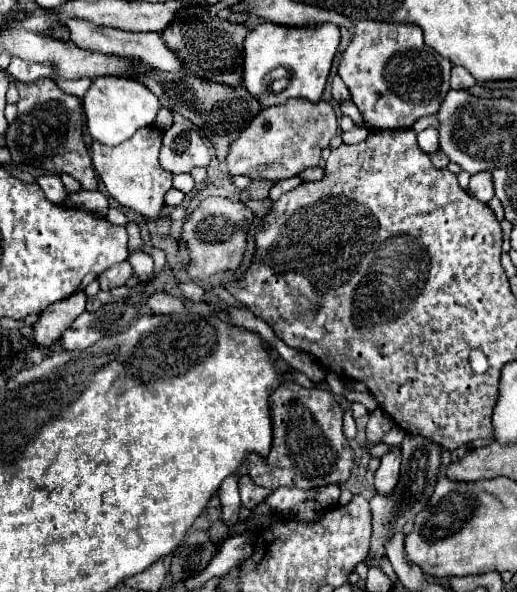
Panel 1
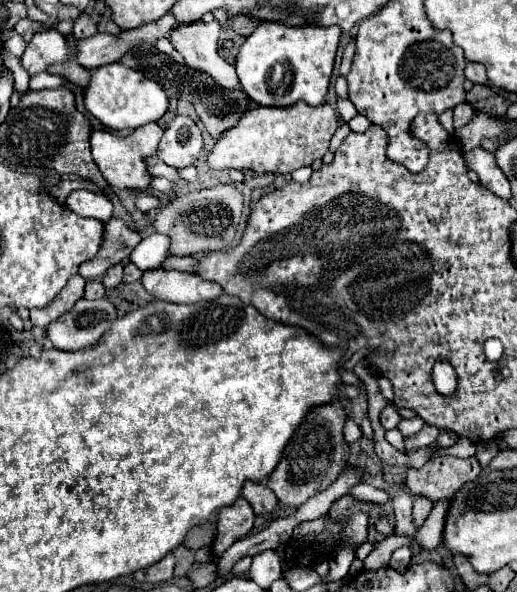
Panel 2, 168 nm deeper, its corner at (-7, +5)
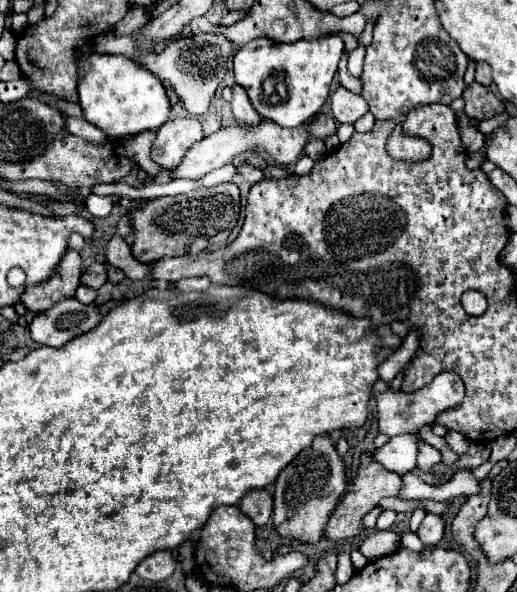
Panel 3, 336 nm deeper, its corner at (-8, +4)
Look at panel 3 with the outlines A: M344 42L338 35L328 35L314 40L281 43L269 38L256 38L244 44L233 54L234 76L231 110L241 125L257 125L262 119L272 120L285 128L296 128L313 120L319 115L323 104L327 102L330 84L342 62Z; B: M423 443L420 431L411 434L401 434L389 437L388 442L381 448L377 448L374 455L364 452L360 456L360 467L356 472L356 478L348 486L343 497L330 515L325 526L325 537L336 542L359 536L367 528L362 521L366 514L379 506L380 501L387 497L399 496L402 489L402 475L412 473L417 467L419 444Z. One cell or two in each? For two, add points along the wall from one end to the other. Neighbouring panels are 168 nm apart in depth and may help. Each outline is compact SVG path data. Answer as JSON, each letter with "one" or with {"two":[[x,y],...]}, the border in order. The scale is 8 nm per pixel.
{"A":{"two":[[235,84],[237,83],[244,90],[253,109],[262,118]]},"B":{"two":[[374,454],[374,458],[385,468],[396,471],[401,476]]}}

